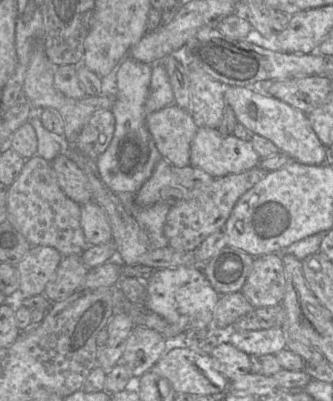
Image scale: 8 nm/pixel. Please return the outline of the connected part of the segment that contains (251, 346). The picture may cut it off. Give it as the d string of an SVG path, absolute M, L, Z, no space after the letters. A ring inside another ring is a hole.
M280 326L255 331L235 330L229 338L230 344L249 356L276 355L286 349L287 342L286 331Z

